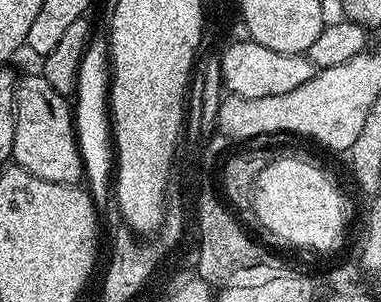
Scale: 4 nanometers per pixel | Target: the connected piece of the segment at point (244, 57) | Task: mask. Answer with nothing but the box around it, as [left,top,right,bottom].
[220,40,315,99]

